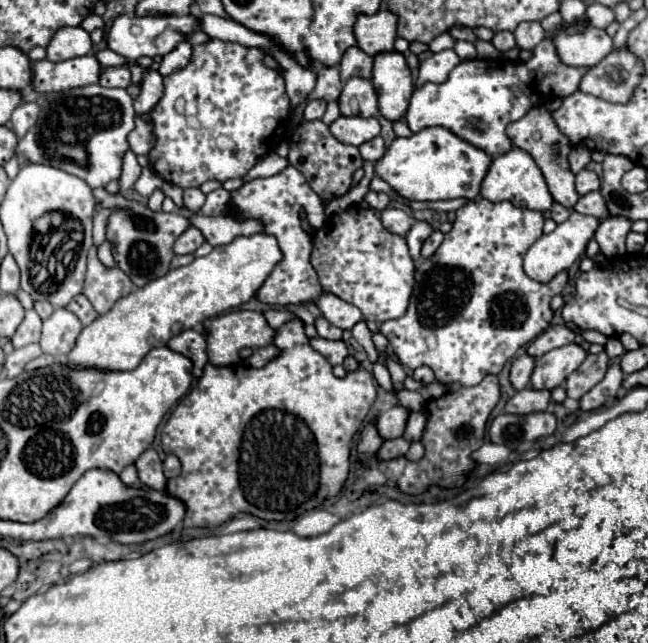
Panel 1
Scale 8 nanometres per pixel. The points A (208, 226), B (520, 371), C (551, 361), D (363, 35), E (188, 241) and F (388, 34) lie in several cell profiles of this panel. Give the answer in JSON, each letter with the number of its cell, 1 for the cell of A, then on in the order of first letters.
{"A":1,"B":2,"C":3,"D":4,"E":5,"F":4}

